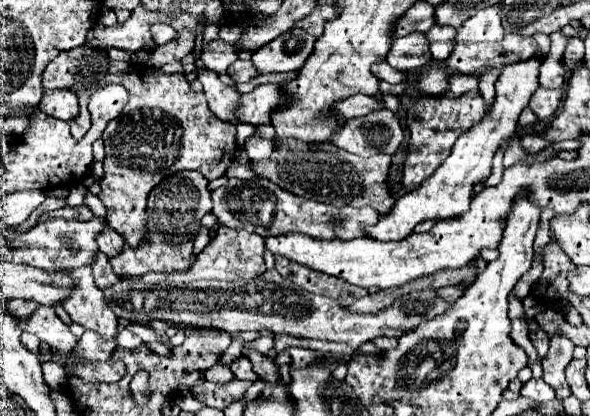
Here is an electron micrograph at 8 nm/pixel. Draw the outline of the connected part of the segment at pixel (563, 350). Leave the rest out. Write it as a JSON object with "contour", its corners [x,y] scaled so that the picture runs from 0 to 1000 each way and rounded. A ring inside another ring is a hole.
{"contour":[[[942,803],[932,813],[932,841],[925,851],[925,861],[919,865],[919,885],[922,885],[922,918],[932,923],[942,938],[946,957],[963,957],[969,952],[969,938],[956,909],[956,885],[966,875],[969,865],[969,846],[973,846],[973,822],[953,803]]]}

